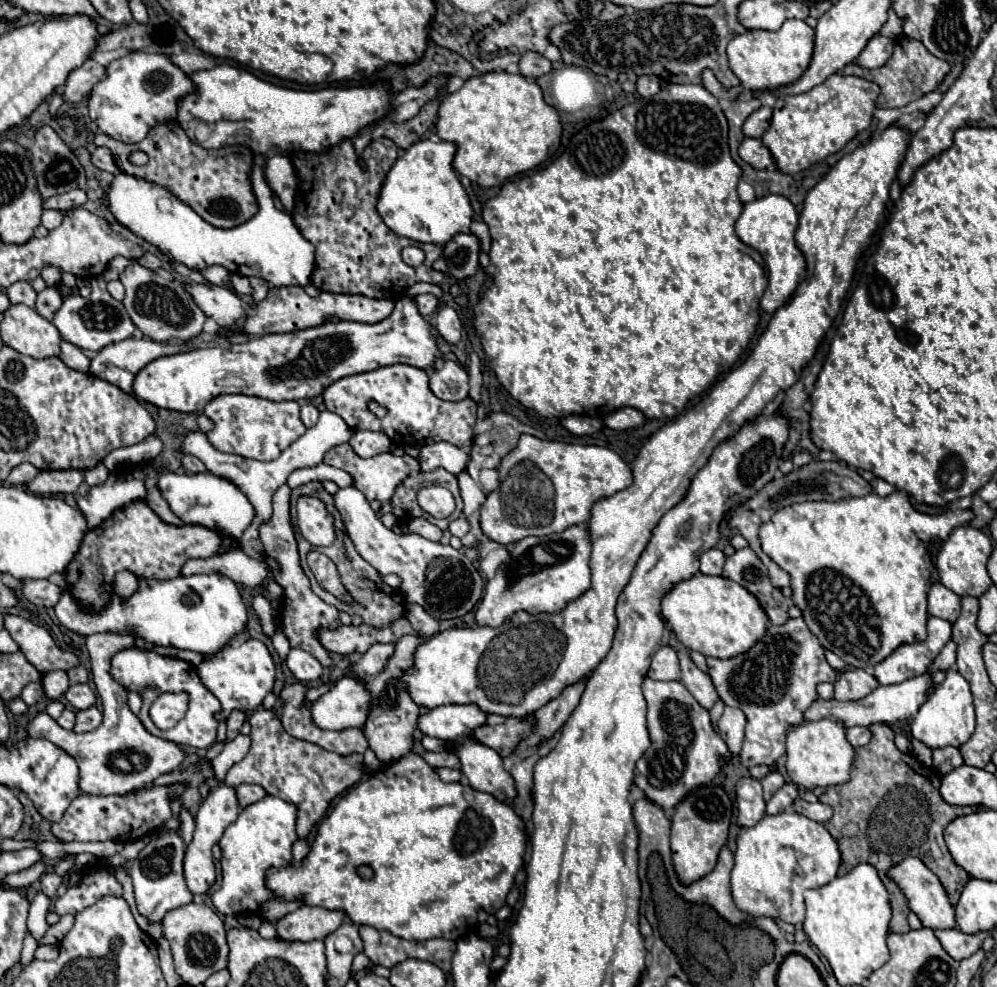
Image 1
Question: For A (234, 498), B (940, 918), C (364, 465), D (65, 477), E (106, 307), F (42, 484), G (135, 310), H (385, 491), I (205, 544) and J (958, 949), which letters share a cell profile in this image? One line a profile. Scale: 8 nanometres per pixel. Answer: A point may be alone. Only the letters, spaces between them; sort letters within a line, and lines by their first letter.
A
B
C H
D F
E
G
I
J

